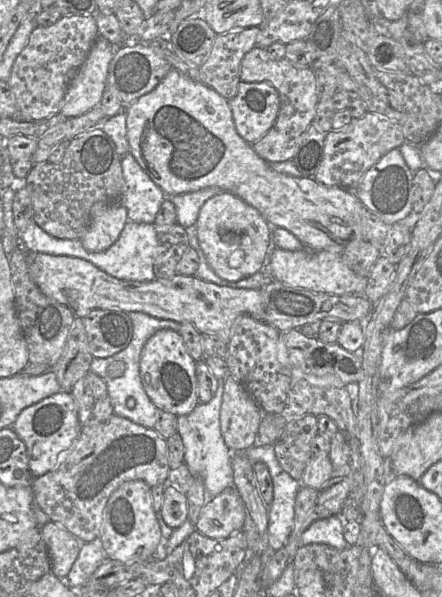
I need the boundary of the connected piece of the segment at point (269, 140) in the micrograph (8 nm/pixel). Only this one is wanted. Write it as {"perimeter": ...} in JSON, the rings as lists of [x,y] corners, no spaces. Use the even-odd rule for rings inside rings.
{"perimeter":[[[264,48],[249,51],[240,64],[240,80],[246,83],[268,82],[278,92],[280,108],[271,129],[253,144],[256,154],[268,163],[292,160],[300,137],[312,123],[318,103],[316,73],[310,68],[296,68],[287,59],[274,60]]]}

